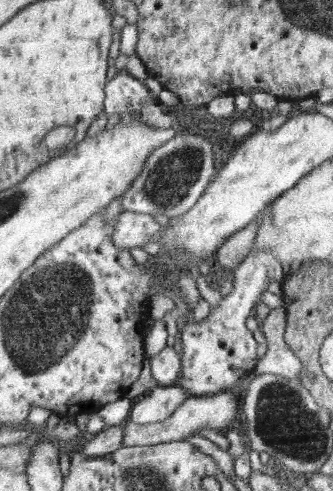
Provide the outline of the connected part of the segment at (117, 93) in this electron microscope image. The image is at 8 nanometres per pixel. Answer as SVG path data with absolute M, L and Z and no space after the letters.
M119 72L108 82L105 113L111 118L113 114L120 116L128 112L135 118L139 115L143 100L149 96L156 100L143 80L138 80L127 72Z

